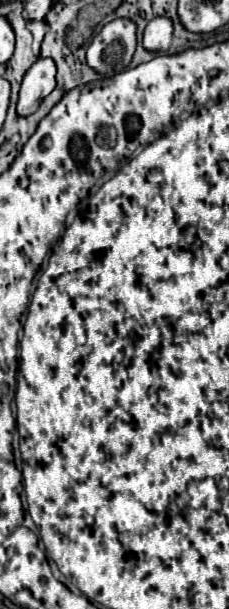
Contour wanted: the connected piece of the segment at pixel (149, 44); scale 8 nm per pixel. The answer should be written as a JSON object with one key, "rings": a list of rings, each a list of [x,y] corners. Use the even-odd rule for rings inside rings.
{"rings":[[[167,16],[153,18],[143,34],[143,46],[151,52],[167,52],[173,38],[173,22]]]}

